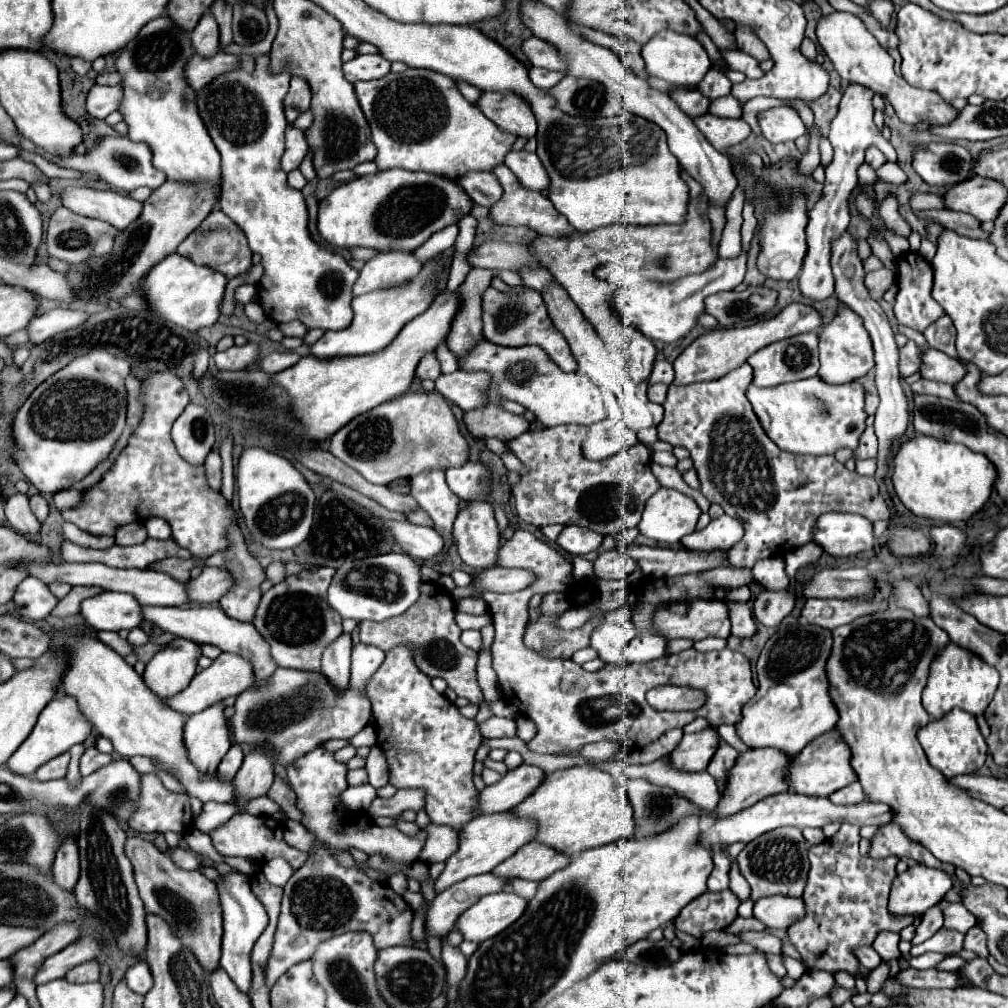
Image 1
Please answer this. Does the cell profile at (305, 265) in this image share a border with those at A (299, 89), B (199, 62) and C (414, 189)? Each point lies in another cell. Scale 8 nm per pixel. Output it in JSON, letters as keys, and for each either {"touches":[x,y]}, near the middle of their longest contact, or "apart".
{"A":{"touches":[283,101]},"B":{"touches":[217,77]},"C":{"touches":[331,246]}}

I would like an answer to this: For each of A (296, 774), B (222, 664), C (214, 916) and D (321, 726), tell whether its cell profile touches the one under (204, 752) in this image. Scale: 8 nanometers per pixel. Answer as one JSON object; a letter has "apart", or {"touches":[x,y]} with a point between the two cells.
{"A":"apart","B":{"touches":[204,708]},"C":"apart","D":{"touches":[230,730]}}

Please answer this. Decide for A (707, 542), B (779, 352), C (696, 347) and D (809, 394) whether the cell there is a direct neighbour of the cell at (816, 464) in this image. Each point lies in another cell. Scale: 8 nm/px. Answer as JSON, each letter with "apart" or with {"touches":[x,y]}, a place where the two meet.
{"A":{"touches":[741,524]},"B":{"touches":[752,371]},"C":{"touches":[709,380]},"D":{"touches":[769,436]}}

